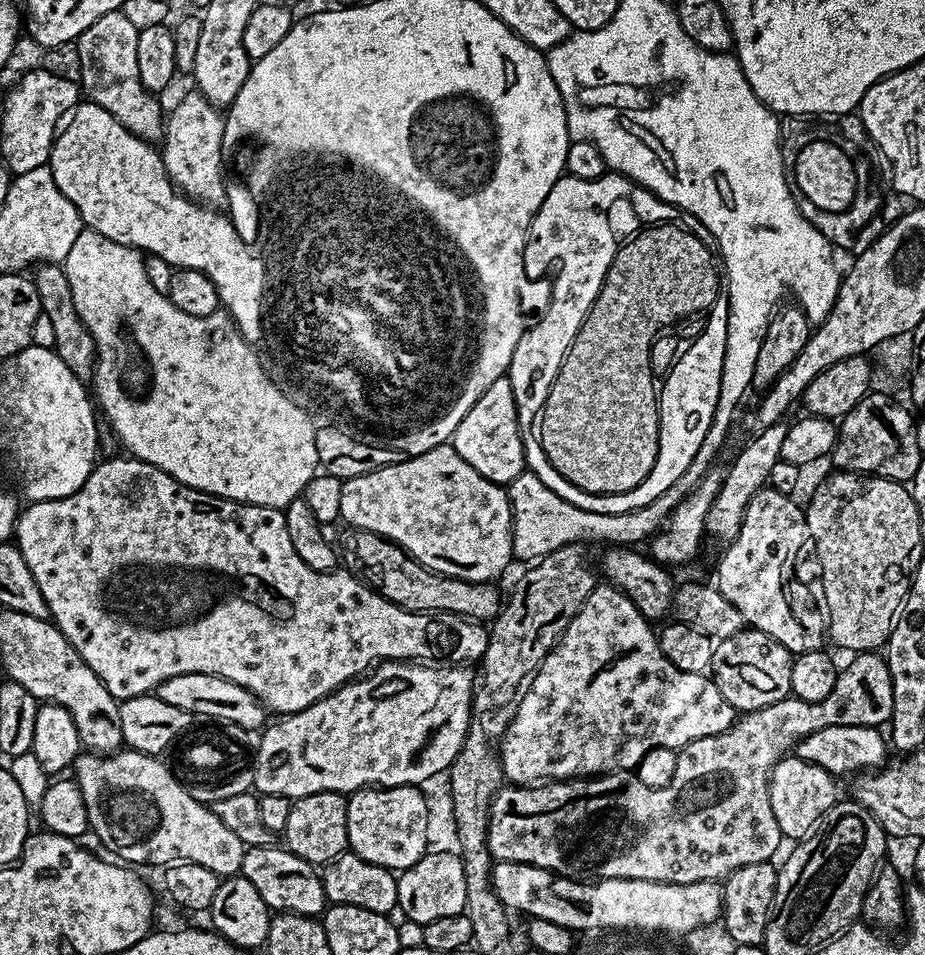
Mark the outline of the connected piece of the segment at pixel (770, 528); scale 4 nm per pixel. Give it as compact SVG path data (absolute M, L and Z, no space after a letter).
M767 486L756 493L756 497L746 506L746 514L742 518L742 526L736 537L727 545L728 548L720 556L720 565L716 568L715 587L719 588L742 614L745 625L755 631L766 634L777 640L786 650L793 654L814 652L825 647L826 644L826 616L823 611L812 609L812 600L800 589L800 584L792 580L796 576L796 555L800 547L806 544L808 536L808 522L803 507L795 504L792 496L784 496L781 492Z

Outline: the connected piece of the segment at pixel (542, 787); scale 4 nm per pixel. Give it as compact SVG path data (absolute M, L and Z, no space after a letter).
M875 651L861 652L853 655L848 665L841 667L836 673L834 690L822 698L822 702L802 702L795 698L779 700L757 712L743 713L733 727L727 728L722 734L714 734L706 738L690 741L684 748L676 753L676 769L674 778L661 788L646 786L636 777L635 771L617 770L605 772L587 778L573 778L571 780L553 780L541 782L535 786L504 786L496 793L492 800L492 809L488 819L488 845L493 861L510 864L533 864L544 868L547 872L555 872L558 876L571 876L573 878L599 878L602 880L645 880L646 882L662 882L663 884L689 884L690 882L706 882L714 880L723 881L731 872L742 866L767 864L773 859L772 855L780 848L782 837L780 827L774 818L774 810L770 810L770 794L768 793L768 777L779 760L783 760L795 749L802 738L822 730L826 726L866 726L875 728L884 726L892 719L894 694L892 693L892 679L888 669L887 659Z

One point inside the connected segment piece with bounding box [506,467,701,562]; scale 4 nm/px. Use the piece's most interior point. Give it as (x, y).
(542, 522)

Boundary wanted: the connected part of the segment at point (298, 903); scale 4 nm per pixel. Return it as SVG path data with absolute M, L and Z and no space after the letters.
M276 847L248 848L242 858L239 875L245 876L257 888L258 894L262 894L262 902L266 902L269 910L319 917L326 908L321 873L307 860L298 858L298 854L289 852L287 847Z

